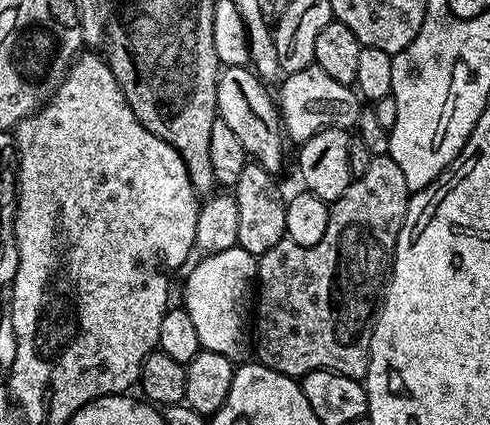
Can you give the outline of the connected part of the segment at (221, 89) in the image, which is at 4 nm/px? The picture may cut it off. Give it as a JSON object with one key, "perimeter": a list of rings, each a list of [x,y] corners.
{"perimeter":[[[224,67],[219,74],[217,86],[218,119],[223,120],[237,134],[241,146],[254,163],[265,166],[272,174],[283,168],[283,144],[285,133],[276,101],[267,93],[268,85],[255,75],[250,67]]]}

